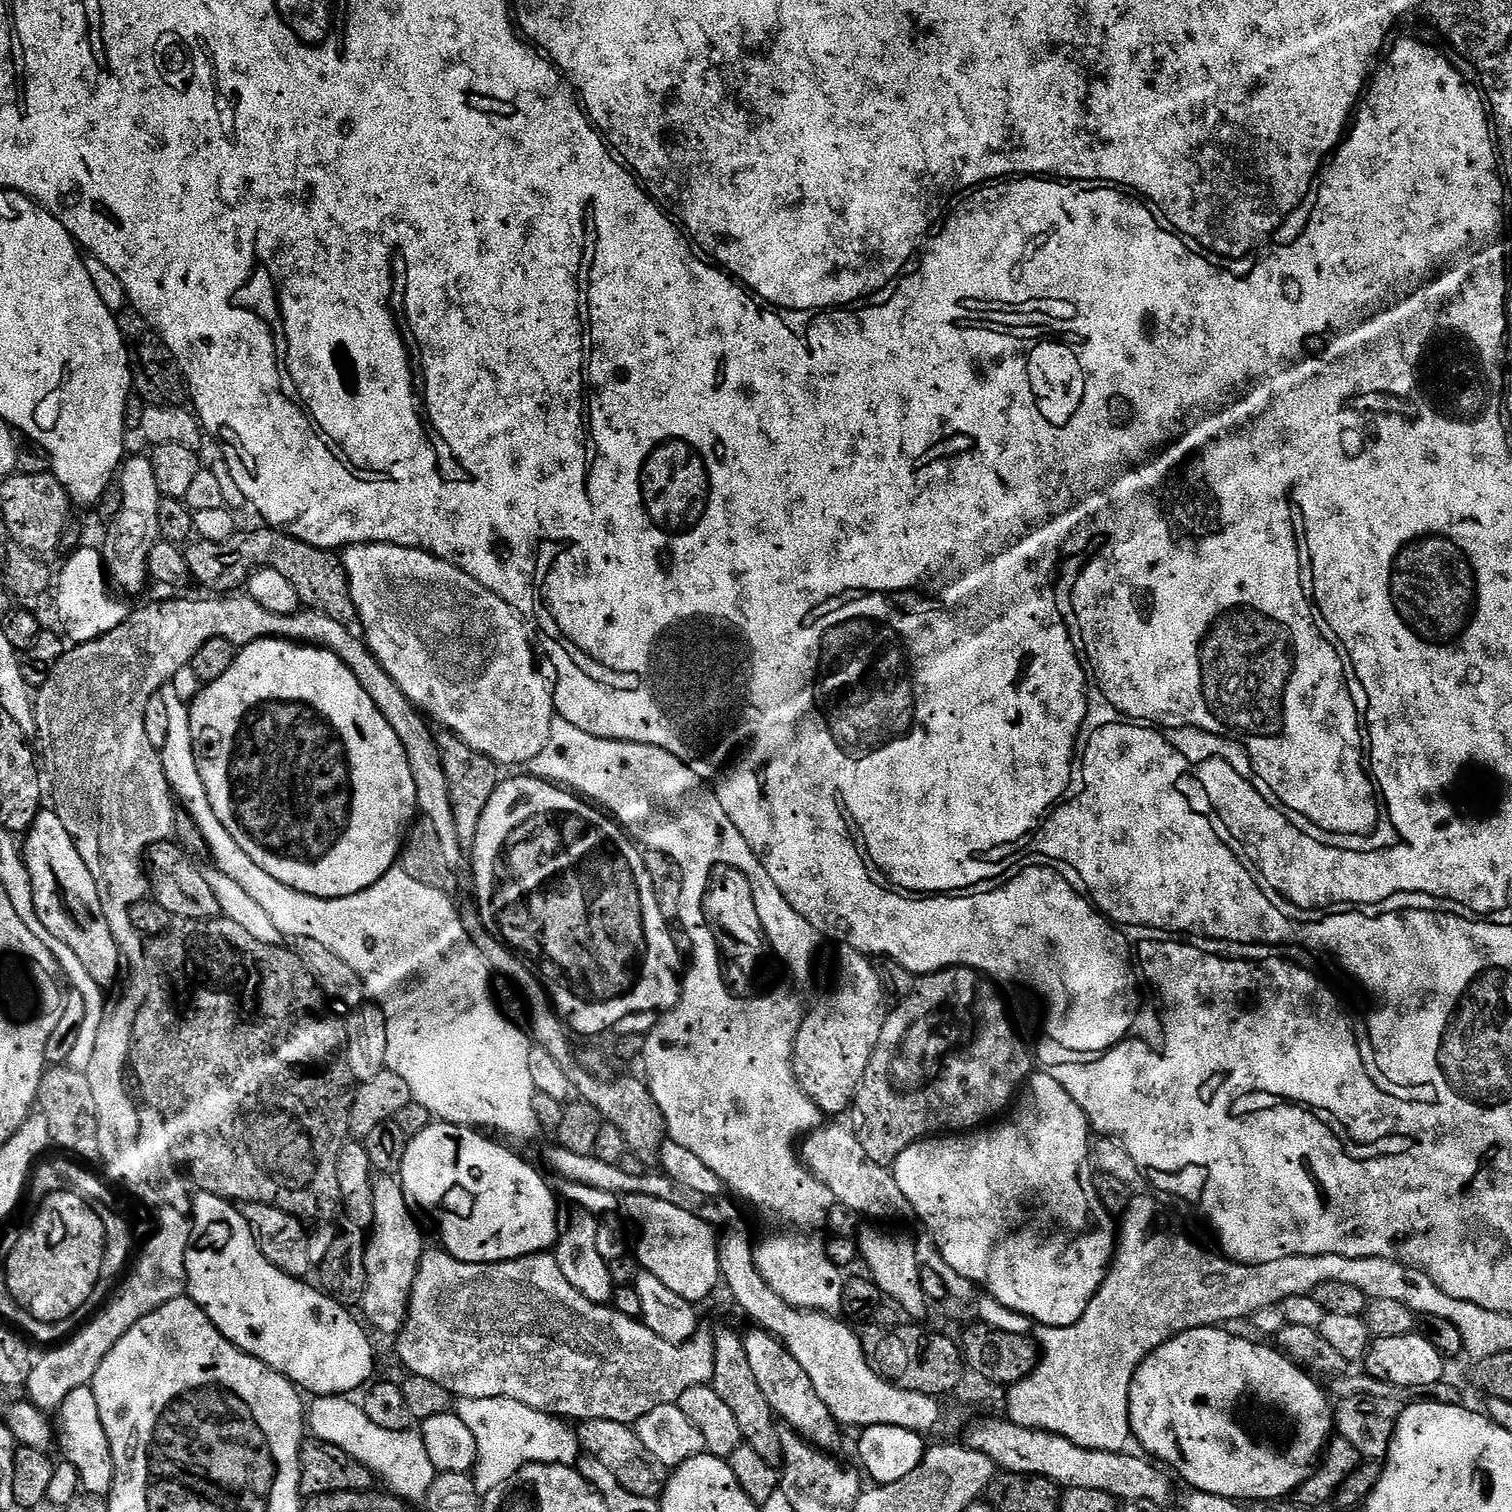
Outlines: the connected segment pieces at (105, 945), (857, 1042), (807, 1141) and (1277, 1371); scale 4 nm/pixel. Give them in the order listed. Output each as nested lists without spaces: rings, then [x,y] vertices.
[[[41,810],[23,840],[22,855],[32,883],[34,910],[42,926],[46,926],[58,942],[66,942],[66,946],[74,950],[78,962],[86,966],[87,973],[98,986],[111,989],[111,984],[120,976],[122,953],[106,922],[106,914],[102,914],[98,886],[90,870],[86,870],[86,862],[82,862],[82,854],[78,854],[74,838],[70,838],[55,810]]]
[[[844,946],[836,960],[836,989],[821,1004],[807,1009],[792,1047],[792,1069],[802,1091],[820,1107],[821,1113],[836,1118],[855,1101],[867,1064],[874,1054],[890,1011],[884,1005],[884,984],[865,953]]]
[[[832,1122],[832,1125],[821,1126],[814,1132],[809,1132],[802,1140],[802,1163],[820,1183],[832,1192],[832,1199],[837,1205],[845,1204],[852,1212],[861,1212],[864,1216],[873,1216],[873,1221],[904,1220],[913,1215],[910,1202],[906,1202],[906,1194],[898,1190],[898,1182],[892,1177],[891,1171],[885,1165],[874,1162],[864,1151],[859,1135],[855,1131],[843,1128],[842,1125]]]
[[[1220,1326],[1186,1330],[1173,1340],[1167,1340],[1153,1355],[1141,1362],[1140,1371],[1136,1372],[1132,1379],[1128,1413],[1135,1443],[1140,1443],[1149,1457],[1167,1466],[1173,1473],[1176,1471],[1189,1484],[1187,1487],[1197,1492],[1214,1494],[1237,1502],[1283,1500],[1291,1497],[1296,1489],[1302,1486],[1302,1482],[1310,1479],[1318,1467],[1318,1461],[1334,1432],[1334,1408],[1331,1403],[1328,1405],[1323,1390],[1316,1385],[1319,1383],[1309,1373],[1299,1364],[1292,1363],[1282,1351],[1272,1348],[1267,1348],[1264,1344],[1255,1344],[1252,1340],[1243,1340],[1240,1336],[1231,1336],[1228,1330]]]

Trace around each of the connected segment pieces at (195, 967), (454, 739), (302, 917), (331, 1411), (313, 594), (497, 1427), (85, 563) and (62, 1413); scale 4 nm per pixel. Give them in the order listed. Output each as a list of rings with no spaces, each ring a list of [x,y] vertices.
[[[217,918],[214,920],[182,920],[179,921],[169,932],[161,936],[153,936],[147,941],[148,944],[142,948],[142,956],[144,952],[144,984],[146,991],[142,998],[164,998],[160,1002],[142,1002],[139,1005],[139,1012],[136,1016],[138,1022],[142,1022],[144,1026],[150,1026],[152,1032],[148,1030],[138,1030],[142,1032],[142,1042],[152,1044],[152,1046],[132,1046],[130,1057],[130,1072],[136,1075],[136,1080],[140,1083],[140,1092],[144,1095],[144,1100],[152,1108],[157,1108],[160,1111],[160,1116],[164,1119],[164,1136],[168,1139],[168,1148],[172,1151],[172,1156],[181,1164],[182,1167],[188,1171],[187,1179],[197,1185],[195,1186],[201,1192],[209,1192],[215,1196],[221,1196],[223,1200],[231,1200],[239,1202],[241,1205],[246,1204],[265,1204],[266,1206],[274,1206],[281,1208],[286,1214],[298,1217],[299,1220],[305,1222],[332,1222],[335,1221],[336,1212],[341,1211],[342,1205],[340,1202],[340,1191],[338,1190],[338,1154],[342,1154],[344,1145],[349,1139],[350,1133],[348,1127],[350,1126],[350,1110],[352,1109],[352,1098],[354,1095],[354,1077],[350,1066],[348,1065],[348,1053],[346,1045],[348,1042],[348,1030],[343,1023],[340,1024],[336,1020],[331,1020],[328,1017],[328,1012],[324,1009],[326,1005],[326,997],[321,992],[320,987],[317,986],[316,980],[306,970],[306,966],[302,966],[300,957],[296,955],[295,951],[289,950],[287,947],[279,944],[267,944],[266,942],[258,942],[258,938],[246,934],[246,930],[242,930],[242,926],[238,926],[238,922],[233,920],[226,920]]]
[[[440,730],[436,732],[436,745],[442,758],[442,766],[446,770],[446,782],[450,786],[450,802],[454,810],[454,827],[458,830],[458,842],[465,846],[476,843],[478,822],[482,822],[482,810],[486,810],[486,802],[490,802],[490,794],[494,794],[502,776],[498,774],[498,765],[490,758],[473,752],[462,738],[453,732]]]
[[[173,694],[167,697],[167,701],[169,706],[169,733],[164,748],[160,749],[160,761],[164,767],[168,784],[172,788],[173,797],[178,801],[179,807],[187,812],[188,816],[198,826],[202,838],[208,843],[210,856],[216,859],[213,860],[215,867],[219,868],[221,872],[225,872],[230,878],[234,878],[234,882],[238,882],[238,886],[242,886],[242,890],[246,890],[246,894],[250,894],[250,898],[254,898],[254,902],[258,902],[258,906],[262,906],[262,910],[266,910],[266,914],[270,914],[274,926],[278,926],[278,930],[285,938],[305,936],[306,938],[314,938],[314,942],[322,942],[322,946],[334,950],[334,954],[338,954],[338,958],[342,958],[342,962],[346,962],[346,966],[352,967],[354,974],[358,974],[358,978],[362,978],[365,997],[377,1008],[384,1011],[386,1018],[384,1062],[387,1071],[398,1074],[398,1078],[406,1081],[406,1086],[410,1086],[413,1101],[421,1103],[429,1111],[430,1116],[437,1121],[446,1124],[463,1124],[477,1130],[487,1130],[489,1133],[501,1132],[502,1135],[509,1136],[512,1140],[532,1140],[535,1136],[539,1137],[541,1130],[538,1126],[538,1118],[534,1118],[534,1102],[532,1101],[537,1090],[534,1082],[531,1081],[529,1071],[530,1037],[525,1029],[516,1027],[502,1011],[501,1005],[494,995],[493,985],[492,988],[488,985],[488,980],[490,981],[488,967],[484,965],[482,954],[478,954],[474,942],[466,934],[457,905],[452,905],[451,895],[442,890],[434,890],[434,886],[422,886],[422,882],[414,882],[414,878],[410,878],[410,874],[406,874],[404,869],[399,866],[392,867],[374,886],[341,900],[319,900],[313,896],[302,894],[290,886],[282,886],[282,882],[278,882],[278,878],[270,878],[270,874],[266,874],[266,870],[262,870],[258,866],[254,866],[254,862],[250,862],[246,850],[242,850],[238,846],[238,842],[234,842],[230,830],[226,830],[226,826],[222,826],[218,814],[214,814],[214,806],[210,806],[210,794],[206,794],[206,786],[202,786],[202,774],[198,774],[198,762],[194,758],[194,742],[190,734],[190,714],[188,713],[189,705]]]
[[[342,1396],[315,1397],[306,1412],[306,1424],[311,1435],[346,1450],[350,1458],[362,1462],[362,1466],[369,1468],[373,1477],[379,1483],[381,1480],[384,1483],[381,1485],[395,1496],[409,1502],[427,1501],[428,1491],[438,1473],[430,1462],[430,1454],[426,1454],[426,1446],[419,1431],[382,1430],[382,1426],[374,1426],[374,1422],[366,1418],[363,1407],[352,1400],[355,1399]]]
[[[259,527],[253,532],[237,531],[235,536],[226,538],[226,542],[197,539],[196,544],[185,547],[183,554],[191,579],[213,588],[216,591],[213,593],[232,594],[239,589],[236,588],[239,584],[240,587],[247,585],[248,577],[256,569],[276,570],[297,591],[301,605],[334,618],[334,622],[342,622],[342,626],[355,629],[358,617],[343,559],[335,551],[315,548],[298,538],[287,536],[285,532],[277,532],[275,528]]]
[[[459,1398],[454,1411],[466,1426],[470,1426],[474,1442],[478,1442],[474,1479],[476,1491],[481,1494],[494,1490],[494,1486],[502,1486],[502,1482],[531,1464],[572,1466],[582,1456],[580,1439],[563,1419],[522,1406],[522,1402],[510,1398]]]
[[[84,544],[69,556],[71,557],[56,576],[56,612],[63,635],[71,643],[85,644],[122,626],[130,608],[123,604],[123,599],[120,601],[111,596],[113,593],[110,591],[103,553],[97,547],[94,549]]]
[[[89,1385],[78,1387],[66,1396],[57,1409],[56,1438],[65,1461],[73,1464],[79,1483],[87,1495],[107,1497],[112,1490],[114,1470],[112,1444],[98,1411],[98,1400]]]

